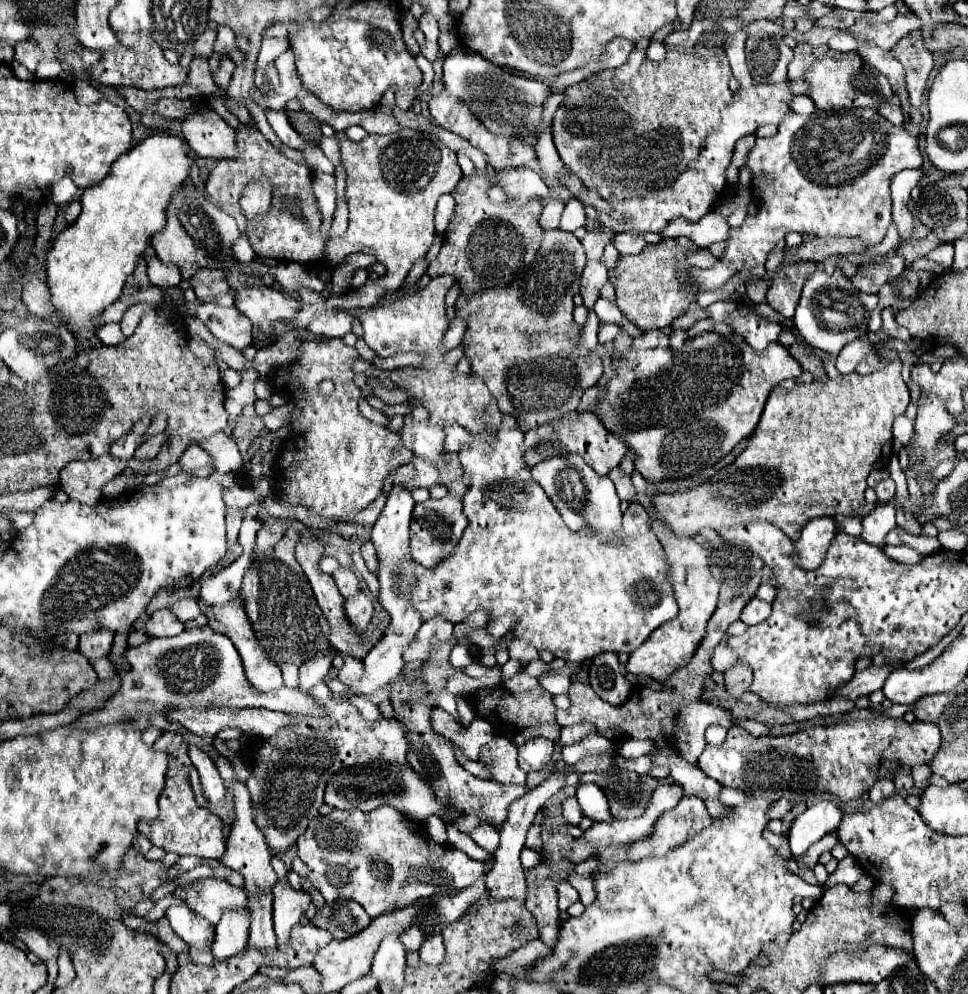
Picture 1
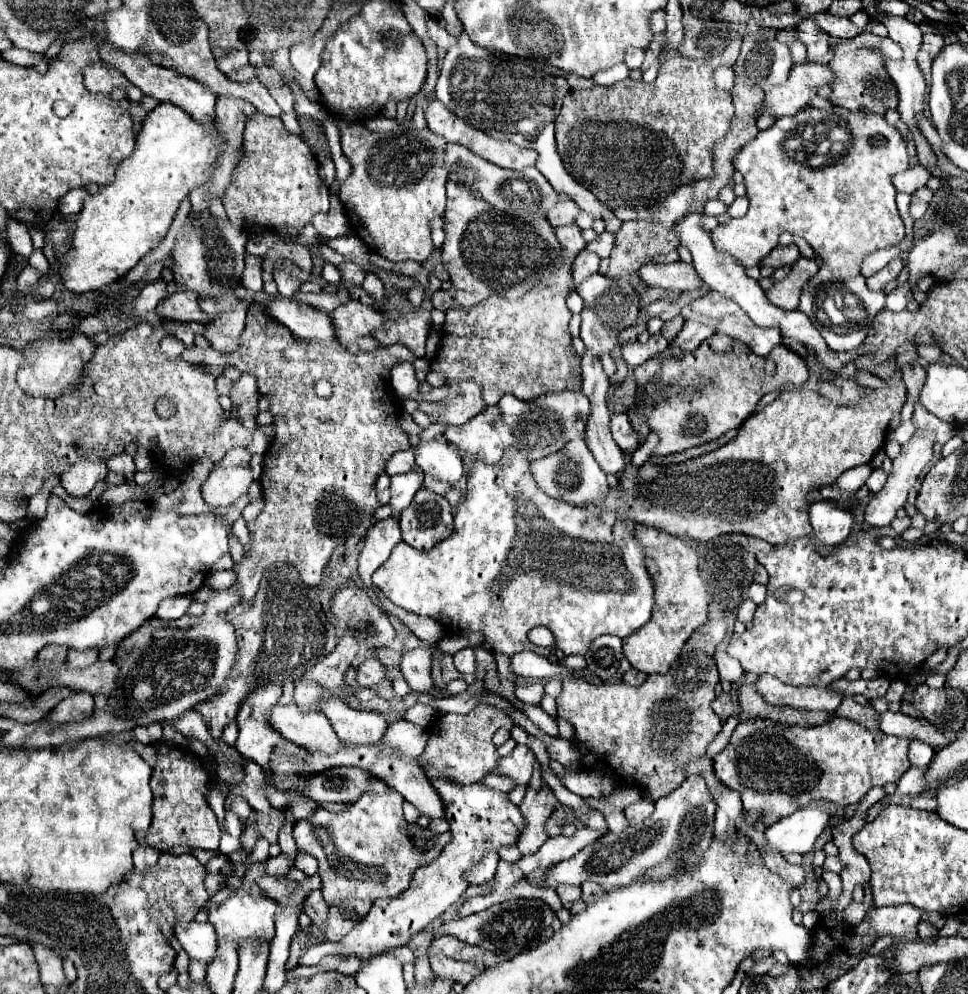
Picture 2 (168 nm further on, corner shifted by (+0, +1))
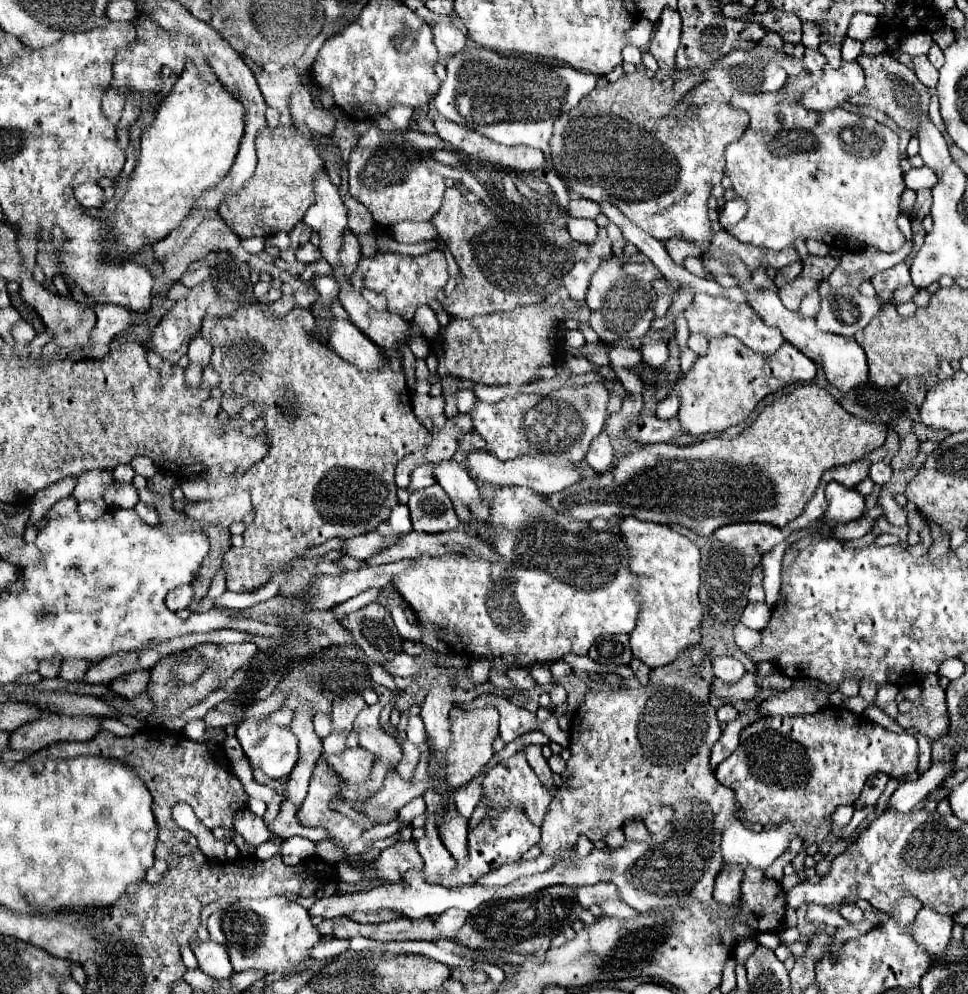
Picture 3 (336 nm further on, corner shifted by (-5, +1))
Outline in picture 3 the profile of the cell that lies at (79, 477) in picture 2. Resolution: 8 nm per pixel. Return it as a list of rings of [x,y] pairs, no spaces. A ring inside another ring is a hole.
[[[89,470],[89,472],[83,472],[79,478],[77,478],[77,484],[75,484],[75,490],[73,490],[73,496],[83,502],[83,500],[99,500],[103,490],[113,484],[115,478],[109,470]]]

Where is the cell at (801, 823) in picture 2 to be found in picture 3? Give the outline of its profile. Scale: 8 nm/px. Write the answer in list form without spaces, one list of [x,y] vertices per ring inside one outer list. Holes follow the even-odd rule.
[[[737,818],[731,820],[731,824],[723,830],[723,840],[721,840],[721,852],[723,852],[723,862],[725,868],[733,866],[733,868],[745,868],[745,866],[753,866],[753,868],[767,868],[773,860],[777,860],[783,852],[789,850],[791,842],[795,838],[801,838],[801,832],[791,824],[791,822],[783,822],[777,824],[771,830],[747,830]]]

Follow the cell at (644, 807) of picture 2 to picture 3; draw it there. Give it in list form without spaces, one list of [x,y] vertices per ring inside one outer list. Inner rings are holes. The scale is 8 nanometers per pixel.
[[[653,806],[647,812],[643,822],[645,822],[649,832],[657,832],[657,830],[661,830],[671,820],[671,816],[673,816],[673,810],[669,806]]]

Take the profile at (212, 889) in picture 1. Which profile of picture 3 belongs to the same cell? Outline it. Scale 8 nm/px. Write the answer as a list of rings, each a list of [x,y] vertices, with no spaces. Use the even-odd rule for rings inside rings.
[[[273,896],[265,900],[237,900],[227,908],[221,908],[219,912],[211,914],[209,918],[209,934],[213,940],[223,944],[227,948],[229,960],[233,964],[235,972],[243,970],[265,970],[267,974],[295,974],[301,972],[305,966],[305,956],[307,952],[319,942],[319,932],[311,924],[309,912],[299,906],[297,902],[289,902],[285,896]]]

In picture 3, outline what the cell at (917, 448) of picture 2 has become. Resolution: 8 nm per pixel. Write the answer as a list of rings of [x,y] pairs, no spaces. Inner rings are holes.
[[[859,518],[859,520],[853,520],[851,524],[845,524],[843,528],[835,528],[833,530],[833,536],[837,540],[853,540],[853,538],[861,538],[865,536],[867,532],[871,532],[871,528],[875,526],[877,518]]]

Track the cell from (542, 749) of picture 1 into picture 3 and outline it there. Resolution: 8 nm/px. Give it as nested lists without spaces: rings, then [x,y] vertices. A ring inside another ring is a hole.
[[[523,750],[517,752],[515,756],[511,756],[511,758],[499,762],[495,768],[487,770],[487,774],[485,774],[485,778],[483,778],[483,784],[485,784],[485,802],[491,804],[491,810],[487,812],[487,818],[499,816],[499,812],[501,812],[505,806],[509,806],[509,804],[519,804],[519,806],[523,806],[523,810],[525,810],[525,814],[529,816],[529,820],[531,820],[533,824],[541,826],[543,816],[545,816],[545,812],[549,810],[549,804],[551,804],[551,800],[553,800],[551,792],[537,780],[537,776],[535,776],[535,772],[531,770],[531,766],[529,766],[529,762],[527,762]]]

